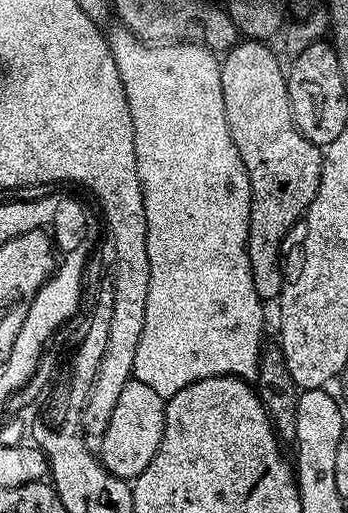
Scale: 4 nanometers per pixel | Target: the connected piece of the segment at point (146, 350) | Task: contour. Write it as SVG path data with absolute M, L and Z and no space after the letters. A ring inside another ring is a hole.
M116 26L113 32L107 33L110 54L114 56L114 62L118 66L118 74L122 78L122 90L126 90L126 102L130 106L130 122L134 124L134 158L138 162L138 178L142 186L142 198L146 210L146 258L150 258L150 291L146 294L146 322L142 322L142 338L138 338L138 351L134 353L133 377L138 382L144 382L160 396L165 398L178 394L186 386L198 382L202 378L214 378L215 376L237 376L239 380L255 381L256 372L259 370L259 360L264 340L264 308L265 301L261 300L258 290L254 290L254 278L250 274L250 258L248 257L248 227L250 226L250 202L252 191L250 190L250 178L246 174L246 166L238 154L238 146L234 146L234 138L230 138L230 126L226 126L226 106L222 102L222 78L220 77L220 60L215 56L211 47L200 42L145 42L138 39L129 28Z

